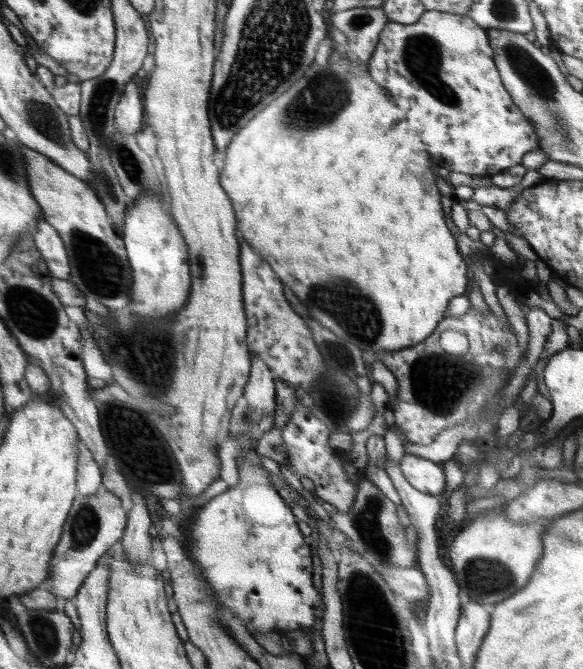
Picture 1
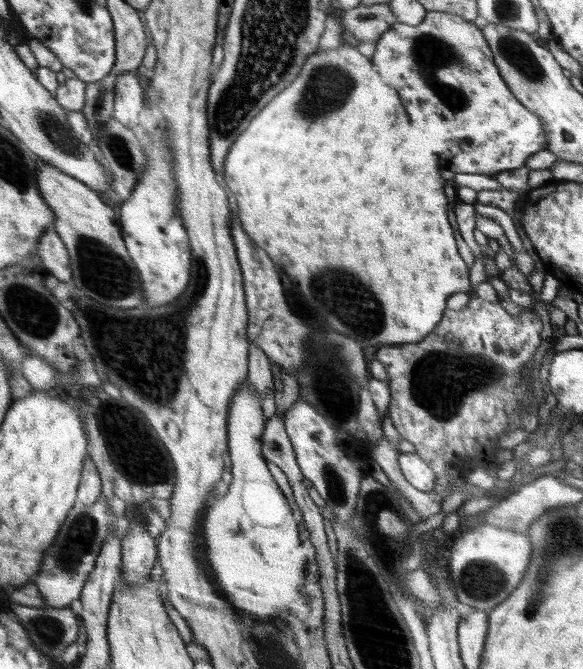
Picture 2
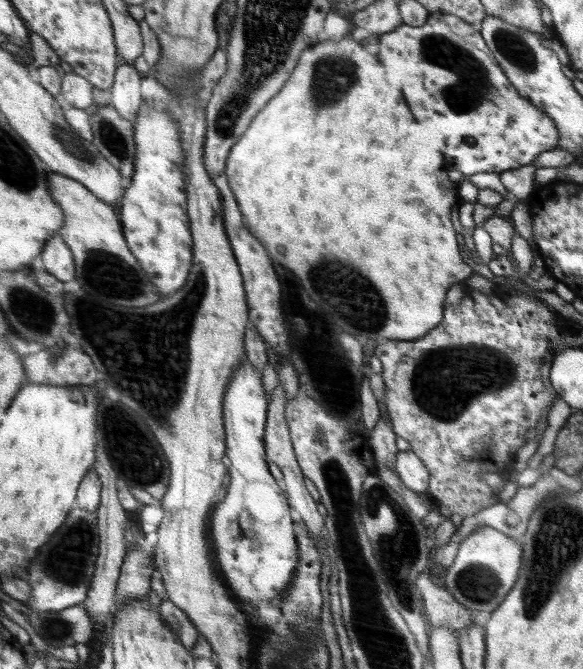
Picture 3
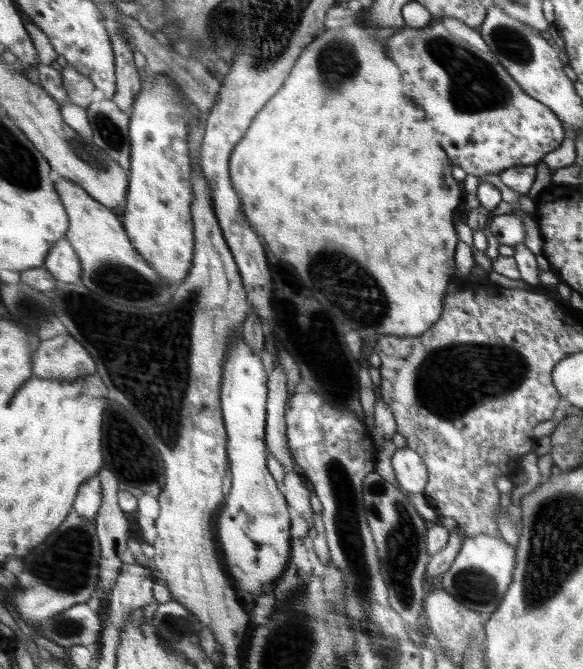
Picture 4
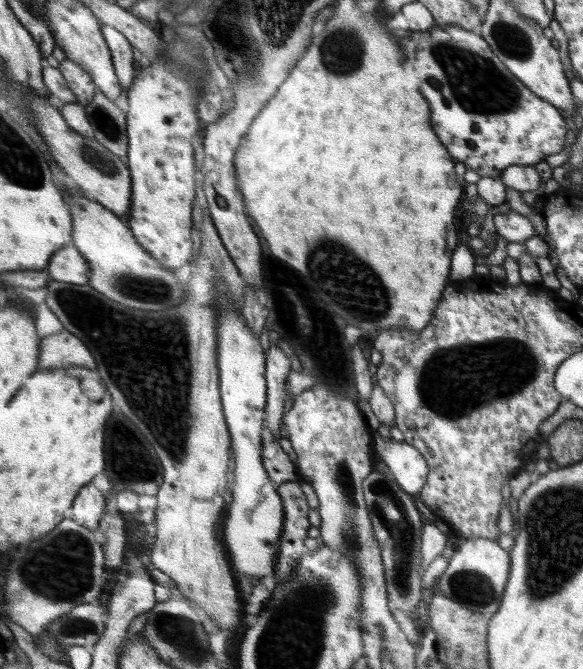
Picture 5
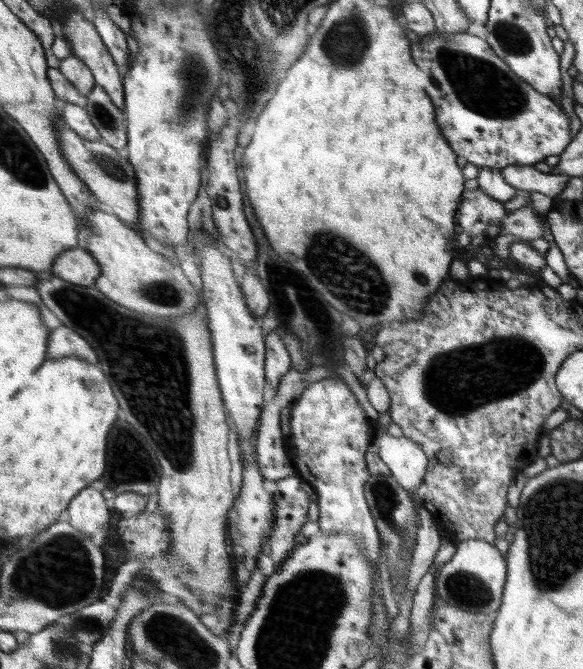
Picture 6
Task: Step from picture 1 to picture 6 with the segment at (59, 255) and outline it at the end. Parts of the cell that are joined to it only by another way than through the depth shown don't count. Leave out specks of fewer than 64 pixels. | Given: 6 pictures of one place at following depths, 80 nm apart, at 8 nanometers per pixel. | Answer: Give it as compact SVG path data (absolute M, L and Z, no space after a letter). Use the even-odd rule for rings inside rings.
M78 246L74 250L66 250L66 254L62 254L58 262L54 262L49 272L74 284L94 286L97 278L101 276L101 266L89 251Z

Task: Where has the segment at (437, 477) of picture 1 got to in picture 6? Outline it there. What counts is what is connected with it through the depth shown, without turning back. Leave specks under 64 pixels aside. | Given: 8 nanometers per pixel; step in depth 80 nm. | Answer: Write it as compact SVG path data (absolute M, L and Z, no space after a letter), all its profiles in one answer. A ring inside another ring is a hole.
M384 433L378 438L378 452L400 487L414 493L427 471L427 457L416 442L404 436L393 438Z

